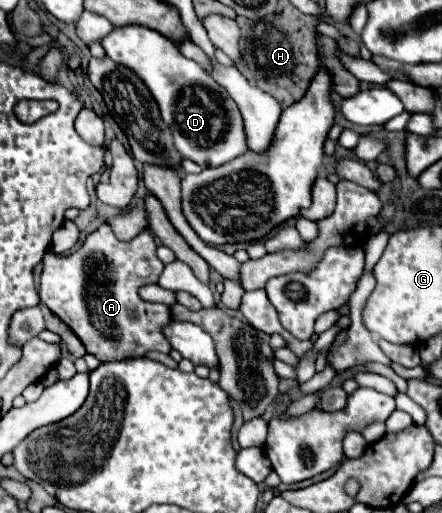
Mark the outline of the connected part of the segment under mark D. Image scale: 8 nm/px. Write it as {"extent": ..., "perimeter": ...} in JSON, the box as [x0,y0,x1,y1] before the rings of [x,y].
{"extent":[100,26,248,168],"perimeter":[[[146,26],[114,28],[100,40],[106,54],[130,70],[138,72],[160,106],[162,120],[170,126],[174,144],[184,158],[194,160],[202,168],[222,166],[248,150],[244,124],[234,100],[206,74],[206,70],[190,58],[184,58],[172,40]]]}

